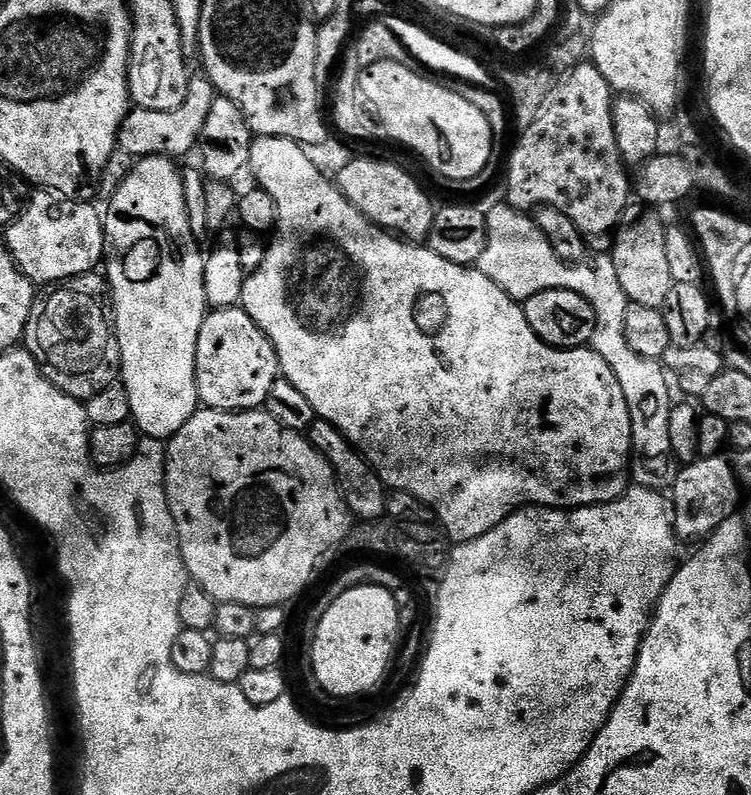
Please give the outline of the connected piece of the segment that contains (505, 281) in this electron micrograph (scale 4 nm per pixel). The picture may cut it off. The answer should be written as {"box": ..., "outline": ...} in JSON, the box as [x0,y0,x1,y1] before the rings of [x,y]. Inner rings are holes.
{"box":[478,202,681,493],"outline":[[[500,202],[497,208],[487,209],[486,215],[488,241],[478,267],[506,295],[523,302],[542,290],[561,288],[582,294],[582,298],[590,302],[596,319],[590,347],[605,360],[610,370],[614,370],[614,378],[618,378],[622,394],[626,394],[626,406],[630,406],[634,453],[631,479],[639,487],[667,493],[675,486],[681,469],[670,446],[670,410],[674,403],[672,392],[668,389],[670,376],[663,367],[658,366],[657,361],[642,358],[642,354],[637,354],[630,342],[626,342],[626,310],[630,301],[626,290],[622,290],[622,282],[618,282],[618,270],[614,270],[611,255],[592,254],[578,264],[565,264],[558,254],[554,254],[554,250],[550,250],[550,242],[544,240],[542,230],[538,230],[531,215],[510,208],[504,202]]]}

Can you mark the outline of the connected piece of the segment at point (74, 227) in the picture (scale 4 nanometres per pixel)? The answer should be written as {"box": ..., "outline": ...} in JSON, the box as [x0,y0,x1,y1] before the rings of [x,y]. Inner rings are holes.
{"box":[2,190,105,286],"outline":[[[48,190],[33,191],[26,211],[8,225],[2,236],[20,273],[37,286],[56,286],[93,271],[95,264],[105,259],[104,218],[95,206],[92,202],[57,198]]]}

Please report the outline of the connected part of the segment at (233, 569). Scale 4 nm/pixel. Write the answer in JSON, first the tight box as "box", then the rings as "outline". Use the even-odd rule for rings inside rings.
{"box":[164,407,350,608],"outline":[[[201,407],[190,418],[190,422],[186,422],[186,426],[182,426],[182,430],[178,430],[178,434],[173,436],[166,444],[166,467],[164,470],[164,487],[168,489],[168,505],[172,511],[172,517],[176,520],[176,533],[180,539],[180,556],[184,560],[184,565],[188,571],[189,577],[195,582],[199,588],[206,590],[206,594],[210,594],[210,598],[214,598],[219,603],[225,604],[226,602],[242,602],[251,608],[265,608],[271,604],[287,605],[288,600],[292,600],[308,583],[312,580],[312,575],[316,572],[316,567],[320,564],[320,559],[331,550],[332,547],[343,545],[344,537],[350,531],[350,513],[347,504],[344,502],[344,494],[340,491],[339,484],[336,483],[336,475],[332,473],[332,467],[326,462],[326,458],[322,458],[322,454],[318,454],[316,447],[308,441],[307,435],[291,432],[290,429],[284,428],[279,424],[275,418],[266,410],[253,410],[251,412],[219,412],[213,408]]]}

